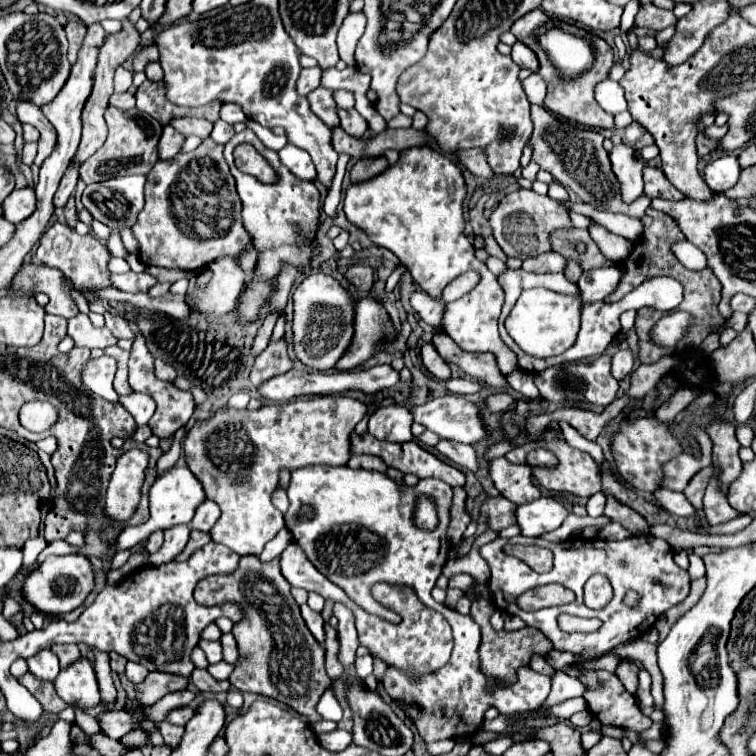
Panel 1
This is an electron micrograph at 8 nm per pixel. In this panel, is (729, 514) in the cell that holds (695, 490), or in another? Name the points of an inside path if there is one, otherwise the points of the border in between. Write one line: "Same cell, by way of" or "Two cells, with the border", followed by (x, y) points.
Two cells, with the border (702, 513), (703, 499), (709, 484), (709, 479), (713, 476), (713, 473), (715, 471)

